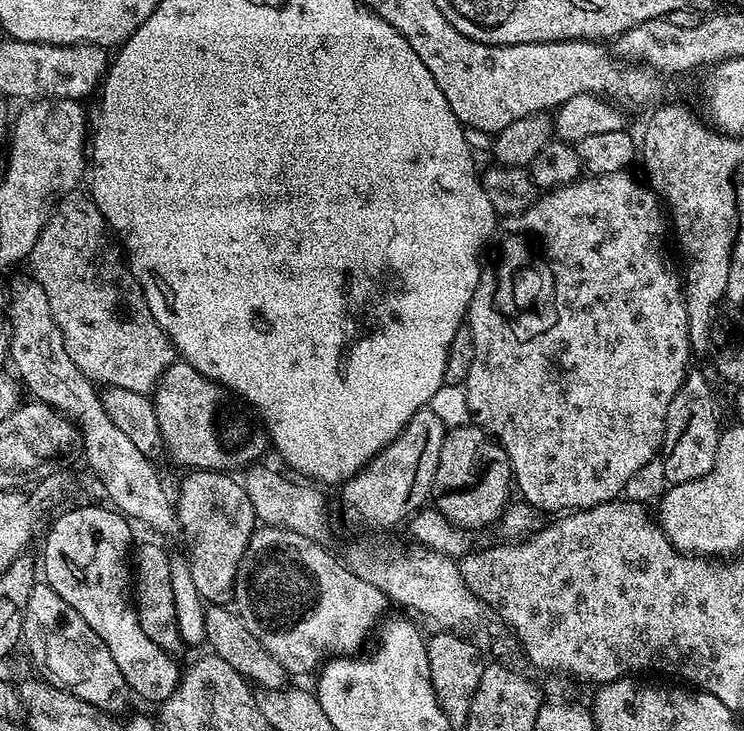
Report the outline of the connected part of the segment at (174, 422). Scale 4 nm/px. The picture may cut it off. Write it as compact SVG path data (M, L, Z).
M173 362L160 376L154 391L150 396L163 447L180 464L185 464L185 469L204 469L206 471L218 471L235 473L243 470L259 461L264 451L269 451L270 441L268 433L264 431L259 419L228 388L223 388L216 380L206 378L194 366L183 362Z

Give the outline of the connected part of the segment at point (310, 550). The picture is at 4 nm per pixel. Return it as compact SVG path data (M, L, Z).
M257 527L242 554L233 583L232 600L236 615L242 618L246 630L250 630L250 634L254 634L254 638L258 638L258 642L262 642L262 646L266 646L266 650L278 658L285 672L293 677L312 671L315 673L329 658L359 653L363 649L360 647L364 639L379 622L384 607L390 604L378 586L353 574L347 563L339 559L336 561L320 544L323 543L306 538L294 530Z

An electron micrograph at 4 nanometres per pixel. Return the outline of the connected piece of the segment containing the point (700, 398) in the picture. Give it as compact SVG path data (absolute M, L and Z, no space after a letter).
M689 371L677 394L670 400L664 419L664 442L660 459L664 463L669 485L694 482L714 466L722 424L716 416L716 404L711 386L704 375Z

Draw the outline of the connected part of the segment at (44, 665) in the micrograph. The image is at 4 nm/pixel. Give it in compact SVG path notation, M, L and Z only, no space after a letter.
M38 582L34 590L30 590L22 644L28 647L44 683L66 690L82 698L82 702L90 702L90 706L99 712L123 713L130 689L126 678L122 678L122 670L118 670L118 662L114 662L110 650L106 650L106 642L90 630L86 618L82 618L82 614L78 614L78 610L74 610L74 606L63 600L47 582Z

